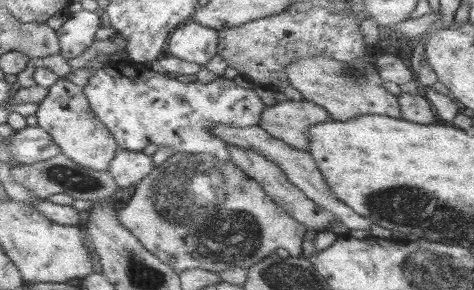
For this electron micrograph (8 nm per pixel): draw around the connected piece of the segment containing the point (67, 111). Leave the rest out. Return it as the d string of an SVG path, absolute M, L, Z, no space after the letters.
M66 78L58 80L48 88L48 94L38 103L36 111L38 127L43 129L59 147L61 154L76 165L95 171L105 171L110 167L119 148L113 135L97 119L83 92L83 87Z

